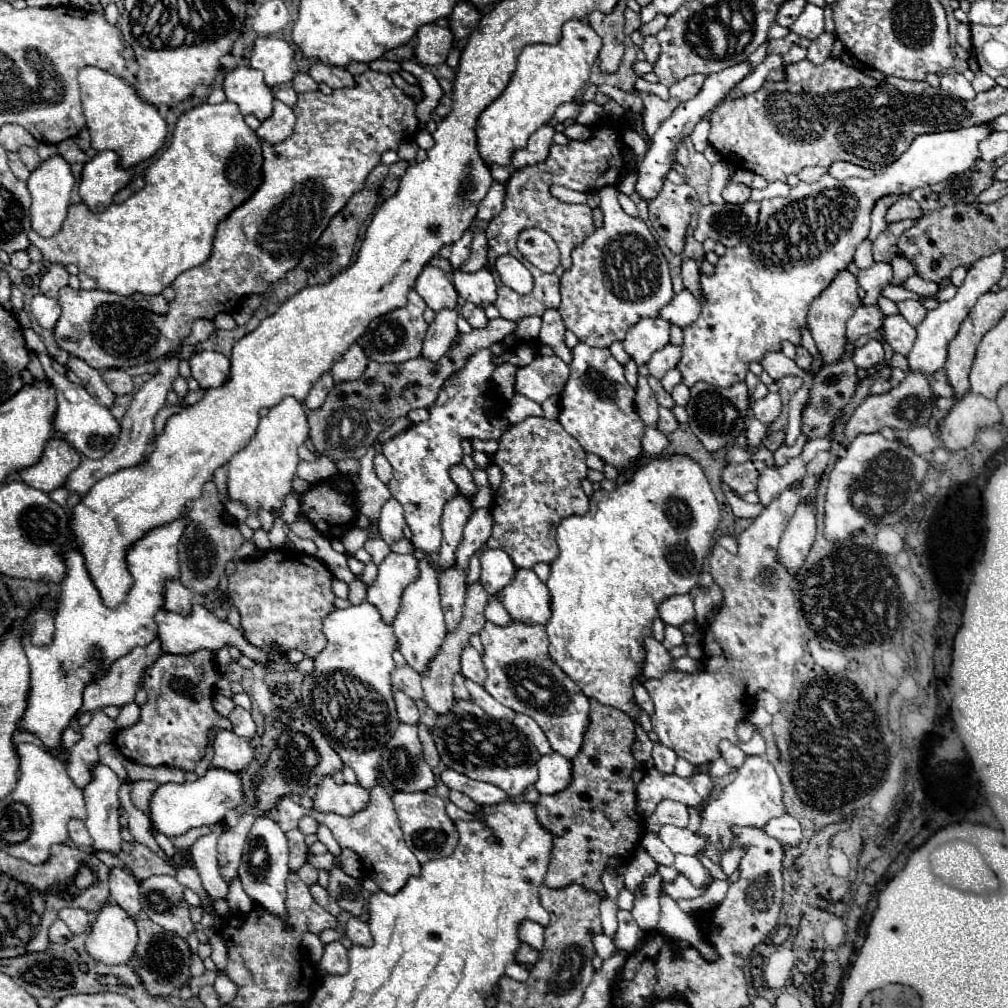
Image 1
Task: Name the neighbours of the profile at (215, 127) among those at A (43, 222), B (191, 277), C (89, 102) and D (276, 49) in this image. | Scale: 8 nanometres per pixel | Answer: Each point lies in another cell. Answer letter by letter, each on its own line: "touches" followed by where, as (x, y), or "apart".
A: touches (57, 232)
B: touches (226, 216)
C: touches (166, 141)
D: apart

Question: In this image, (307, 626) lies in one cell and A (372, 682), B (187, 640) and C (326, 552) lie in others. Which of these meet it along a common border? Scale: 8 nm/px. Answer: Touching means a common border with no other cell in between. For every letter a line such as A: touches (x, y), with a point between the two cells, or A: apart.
A: touches (323, 633)
B: touches (254, 645)
C: touches (324, 565)

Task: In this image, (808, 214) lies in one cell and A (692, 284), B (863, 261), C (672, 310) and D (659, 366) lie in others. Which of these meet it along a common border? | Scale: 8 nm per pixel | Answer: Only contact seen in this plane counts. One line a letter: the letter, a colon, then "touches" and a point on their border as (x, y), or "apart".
A: touches (699, 285)
B: touches (856, 247)
C: touches (696, 317)
D: touches (680, 356)

